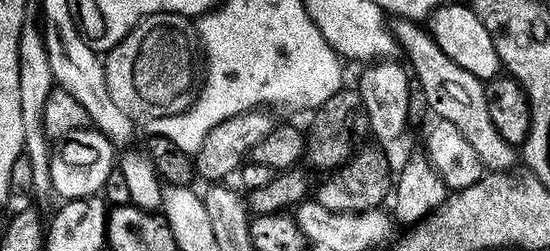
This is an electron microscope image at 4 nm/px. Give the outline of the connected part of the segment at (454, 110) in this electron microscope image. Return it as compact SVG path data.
M392 18L387 21L387 25L396 39L399 51L408 55L407 67L415 83L416 80L420 83L420 92L424 95L425 102L432 107L432 116L458 126L463 137L474 146L485 169L494 172L511 169L511 164L517 163L518 152L506 142L506 138L502 138L502 134L498 134L498 130L494 130L494 122L490 122L490 114L486 111L485 81L470 74L470 70L462 70L462 66L458 66L454 58L447 57L438 42L434 42L424 20Z

